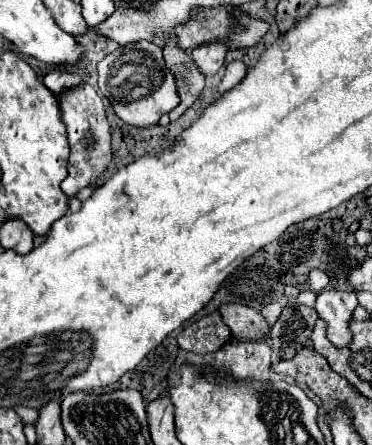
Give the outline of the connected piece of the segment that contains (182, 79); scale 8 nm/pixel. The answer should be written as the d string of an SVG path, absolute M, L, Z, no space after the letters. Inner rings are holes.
M168 39L168 43L164 43L162 55L176 79L176 89L180 97L178 107L174 107L174 111L170 113L170 119L176 121L200 97L204 89L204 75L200 75L200 69L194 67L190 53L180 51L180 47L176 47L176 39Z

